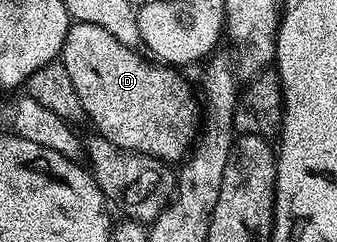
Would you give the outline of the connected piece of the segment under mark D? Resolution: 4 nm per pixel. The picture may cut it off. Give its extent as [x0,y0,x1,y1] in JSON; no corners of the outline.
[59,22,199,162]

